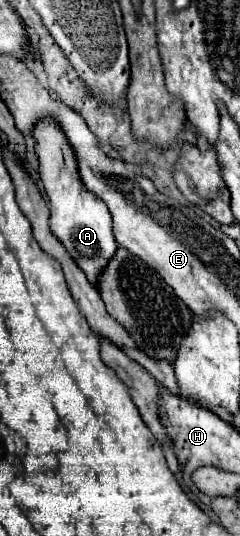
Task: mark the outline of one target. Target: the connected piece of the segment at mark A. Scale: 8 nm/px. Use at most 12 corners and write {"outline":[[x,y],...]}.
{"outline":[[54,121],[34,129],[50,231],[86,279],[114,257],[108,207]]}

